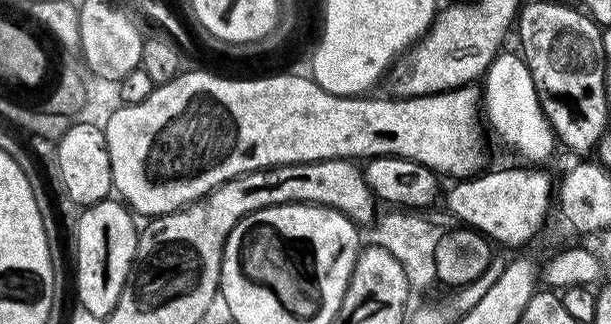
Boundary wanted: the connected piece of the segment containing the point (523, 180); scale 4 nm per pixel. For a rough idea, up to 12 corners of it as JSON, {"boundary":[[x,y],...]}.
{"boundary":[[536,167],[485,172],[442,195],[491,242],[541,229],[554,183]]}

